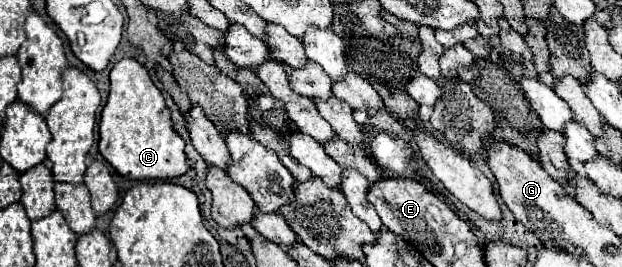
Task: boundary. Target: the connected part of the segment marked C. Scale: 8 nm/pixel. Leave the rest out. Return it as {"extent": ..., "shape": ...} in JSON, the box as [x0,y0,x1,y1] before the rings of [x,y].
{"extent":[99,59,189,181],"shape":[[[121,59],[109,73],[111,91],[99,123],[99,153],[125,179],[157,181],[173,179],[189,169],[185,141],[175,133],[161,91],[153,85],[147,69],[131,59]]]}

